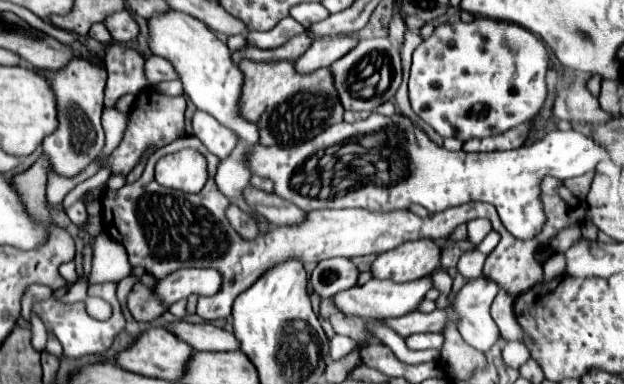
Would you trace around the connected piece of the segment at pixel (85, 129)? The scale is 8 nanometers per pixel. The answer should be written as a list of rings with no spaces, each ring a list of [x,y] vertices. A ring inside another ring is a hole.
[[[72,58],[62,70],[42,70],[34,68],[42,74],[56,96],[56,110],[58,110],[58,128],[44,138],[42,148],[48,154],[52,168],[56,174],[74,176],[90,162],[94,162],[102,148],[104,148],[104,132],[100,124],[100,116],[104,110],[104,86],[106,86],[106,72],[92,66],[88,60]]]

